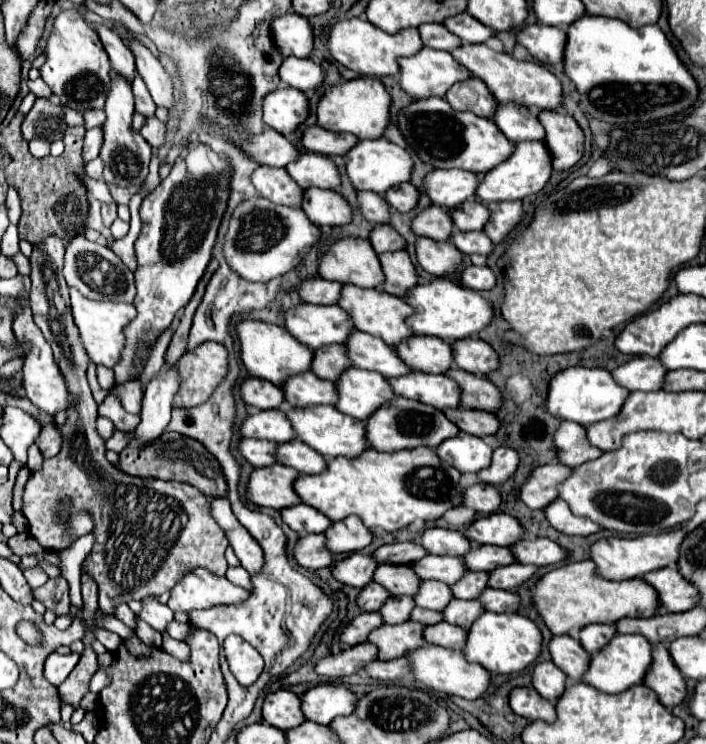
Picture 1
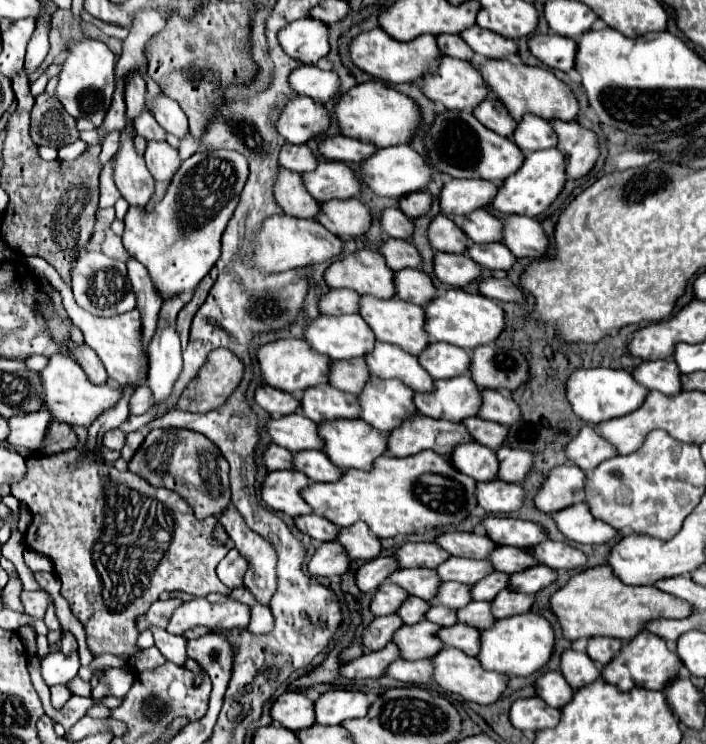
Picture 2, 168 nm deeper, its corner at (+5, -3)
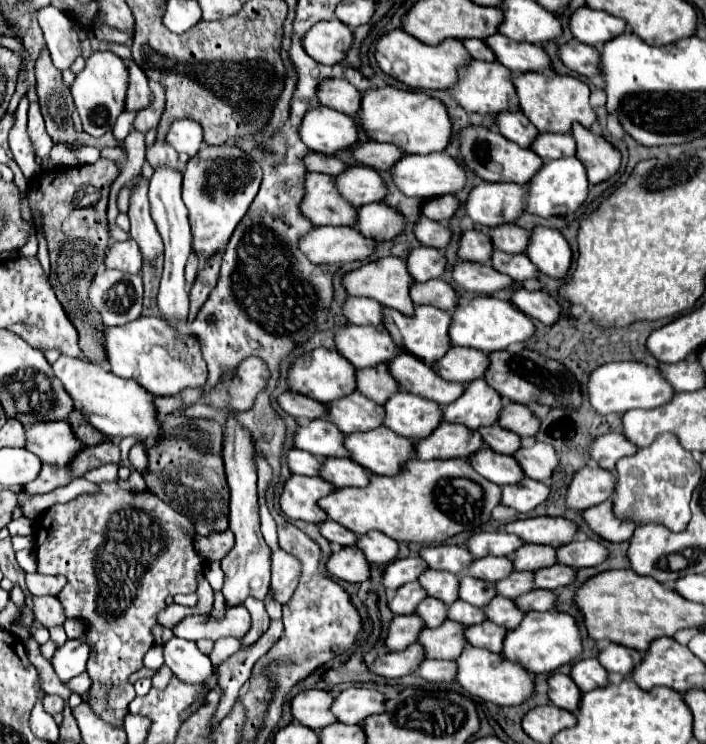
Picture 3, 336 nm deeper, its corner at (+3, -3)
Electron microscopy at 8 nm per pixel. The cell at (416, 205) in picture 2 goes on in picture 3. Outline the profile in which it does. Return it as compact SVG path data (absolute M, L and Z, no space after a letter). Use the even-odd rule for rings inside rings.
M443 195L443 197L433 197L429 201L425 201L423 205L423 215L433 219L433 221L447 221L455 215L455 211L459 209L459 199L455 195Z

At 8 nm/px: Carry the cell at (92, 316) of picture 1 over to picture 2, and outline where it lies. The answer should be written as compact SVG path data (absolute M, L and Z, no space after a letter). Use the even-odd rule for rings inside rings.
M55 273L55 277L47 277L47 279L61 293L63 307L65 307L69 319L83 331L85 343L99 355L99 359L103 361L103 365L105 365L105 369L109 373L109 379L119 381L121 387L141 381L145 377L145 373L147 373L147 363L141 357L143 355L143 345L141 345L141 319L139 319L139 311L133 309L133 311L127 311L127 313L121 313L121 315L115 315L115 317L91 315L91 313L87 313L85 309L81 309L75 303L71 287L65 285L65 281L57 273Z

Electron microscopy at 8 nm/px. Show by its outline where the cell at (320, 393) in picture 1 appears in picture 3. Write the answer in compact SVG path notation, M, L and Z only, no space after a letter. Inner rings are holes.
M359 391L329 403L329 419L345 433L371 431L383 425L383 407Z

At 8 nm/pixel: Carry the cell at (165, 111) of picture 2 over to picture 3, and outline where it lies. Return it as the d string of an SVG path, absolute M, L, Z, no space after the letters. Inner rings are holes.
M179 119L171 125L167 133L167 143L177 153L187 153L189 157L197 155L203 143L203 127L195 123L193 119Z

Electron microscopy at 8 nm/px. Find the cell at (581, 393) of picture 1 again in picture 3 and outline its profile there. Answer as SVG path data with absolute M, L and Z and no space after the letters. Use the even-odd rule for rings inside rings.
M617 361L605 363L591 373L589 379L589 401L591 405L607 415L607 413L627 413L631 409L655 409L673 399L673 387L659 375L657 367L649 367L639 361Z

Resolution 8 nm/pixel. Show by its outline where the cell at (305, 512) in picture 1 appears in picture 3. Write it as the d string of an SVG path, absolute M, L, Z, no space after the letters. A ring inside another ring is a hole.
M327 519L325 523L321 523L319 529L321 529L321 535L323 535L325 539L329 539L331 543L337 543L337 545L341 545L341 547L357 545L357 535L355 535L353 531L345 529L343 525L331 521L331 519Z

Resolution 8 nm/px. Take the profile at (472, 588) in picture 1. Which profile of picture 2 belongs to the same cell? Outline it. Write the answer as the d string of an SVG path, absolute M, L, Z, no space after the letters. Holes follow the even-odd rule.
M499 571L489 573L489 575L485 575L485 579L471 585L471 599L473 601L491 601L501 589L507 587L507 581L509 581L509 575L503 575Z

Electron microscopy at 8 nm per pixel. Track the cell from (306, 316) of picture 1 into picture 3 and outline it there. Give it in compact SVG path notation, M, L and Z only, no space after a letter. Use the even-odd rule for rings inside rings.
M347 325L335 331L335 345L337 351L347 357L357 369L363 367L377 367L379 363L389 363L401 349L395 341L391 341L391 335L383 327L359 327L359 325Z

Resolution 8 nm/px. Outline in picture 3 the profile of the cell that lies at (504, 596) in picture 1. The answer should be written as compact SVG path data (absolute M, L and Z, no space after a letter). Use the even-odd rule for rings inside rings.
M533 589L527 595L521 595L519 599L515 599L515 603L525 613L529 613L529 611L553 611L555 603L557 603L557 595L549 589Z

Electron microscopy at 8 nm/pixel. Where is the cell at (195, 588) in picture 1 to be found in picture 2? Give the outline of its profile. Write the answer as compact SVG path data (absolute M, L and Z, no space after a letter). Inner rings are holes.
M205 597L185 601L175 609L167 623L167 631L181 635L185 629L205 625L209 629L235 629L249 625L251 609L245 603L227 599L223 603L209 603Z

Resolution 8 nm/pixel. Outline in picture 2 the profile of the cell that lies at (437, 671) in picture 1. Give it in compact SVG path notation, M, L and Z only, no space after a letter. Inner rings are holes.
M445 647L443 651L439 651L433 659L433 681L447 693L453 693L453 695L459 695L463 697L465 701L473 701L473 703L479 703L479 705L491 705L499 699L499 695L505 691L505 683L507 683L507 677L501 675L501 673L495 673L495 671L485 671L477 657L469 657L465 655L463 651L457 651L457 649L451 649L451 647Z

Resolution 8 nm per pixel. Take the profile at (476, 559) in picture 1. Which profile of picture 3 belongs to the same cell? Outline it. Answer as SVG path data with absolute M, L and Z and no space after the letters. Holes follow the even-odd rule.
M523 545L513 557L517 571L537 571L557 563L557 549L549 545Z

